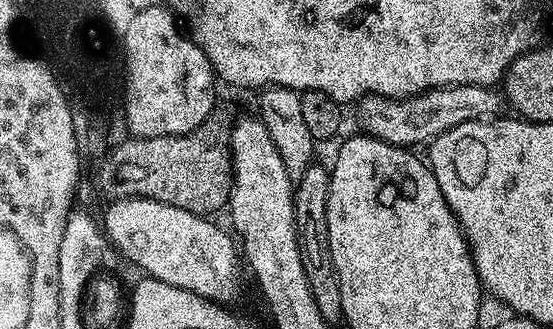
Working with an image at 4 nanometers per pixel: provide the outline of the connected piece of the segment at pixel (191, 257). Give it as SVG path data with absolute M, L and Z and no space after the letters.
M119 198L109 204L111 206L106 210L106 222L104 218L104 233L119 255L125 261L127 258L128 261L135 262L142 269L143 275L192 292L208 302L231 304L230 302L237 300L238 293L242 290L243 267L240 265L240 250L235 239L229 233L226 235L214 220L201 214L184 212L184 208L172 208L168 204L160 204L147 198Z

